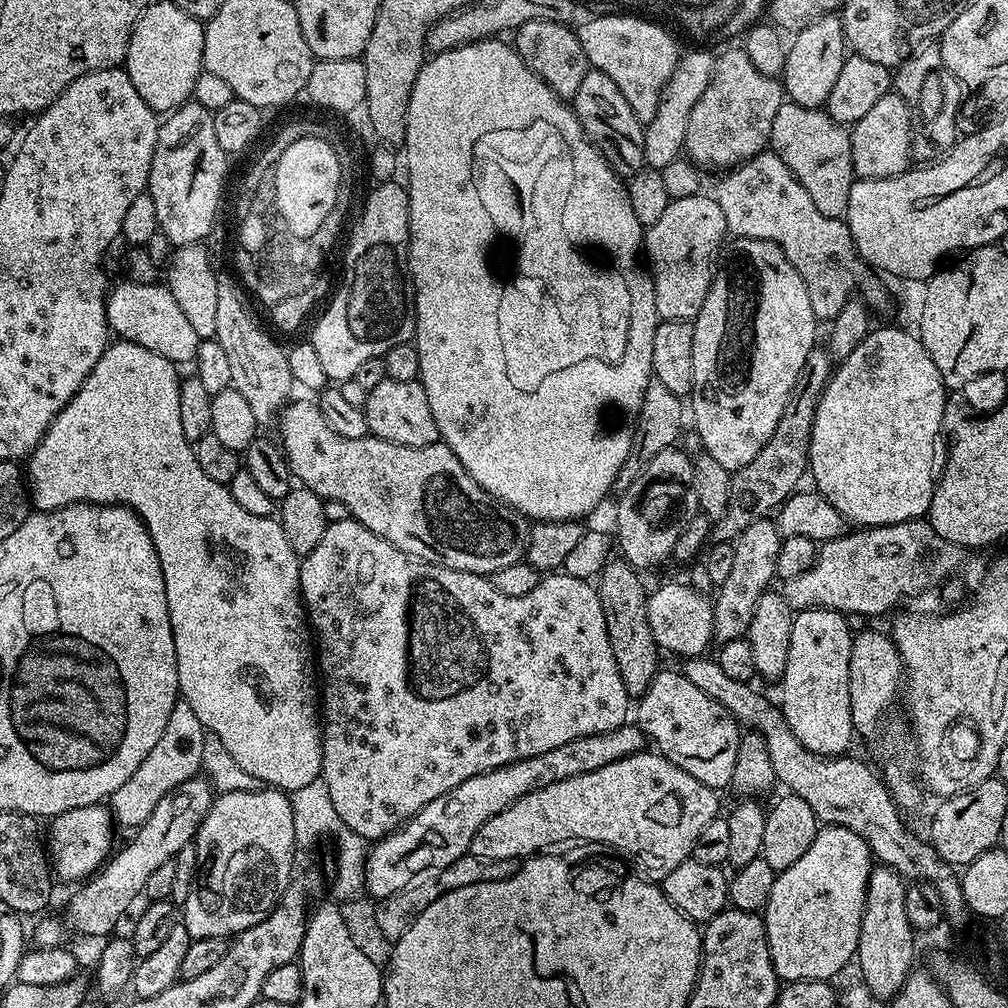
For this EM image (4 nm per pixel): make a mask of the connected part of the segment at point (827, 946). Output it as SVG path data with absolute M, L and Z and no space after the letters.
M833 824L821 827L817 831L814 842L810 842L810 846L806 850L806 854L802 854L802 858L798 858L798 862L794 862L794 866L790 866L786 871L779 873L774 882L774 890L770 890L770 902L765 906L762 913L764 917L764 929L766 930L766 938L770 946L770 958L774 962L774 970L777 977L781 981L791 982L794 980L827 980L831 981L832 976L836 976L849 963L853 963L856 955L856 947L858 946L858 934L862 926L862 914L864 913L864 903L866 902L866 890L868 889L868 879L874 867L874 857L867 842L864 841L854 830L843 828L842 826L834 826Z

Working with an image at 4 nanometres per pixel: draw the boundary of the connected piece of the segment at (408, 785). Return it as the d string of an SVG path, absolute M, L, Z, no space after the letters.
M349 518L329 523L322 534L322 542L318 542L318 546L314 546L314 550L301 559L300 594L318 649L318 676L324 679L320 742L322 778L330 790L330 802L334 802L338 818L342 818L342 822L354 830L354 834L362 834L366 841L375 842L389 836L395 828L402 827L414 814L418 814L426 802L434 802L434 798L466 782L466 778L474 778L474 774L489 772L534 754L546 754L546 750L554 750L554 746L563 746L565 742L574 742L574 738L602 734L629 723L630 698L626 694L626 686L622 686L622 674L618 674L614 650L610 650L599 591L589 581L568 576L563 570L545 575L538 586L534 586L530 594L522 594L522 598L506 598L506 594L498 591L487 575L459 572L444 568L441 564L418 560Z

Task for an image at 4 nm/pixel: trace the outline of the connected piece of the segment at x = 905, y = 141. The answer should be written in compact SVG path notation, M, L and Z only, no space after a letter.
M895 90L887 92L857 124L851 125L853 173L862 180L881 180L909 171L914 160L912 125L912 109L908 103Z

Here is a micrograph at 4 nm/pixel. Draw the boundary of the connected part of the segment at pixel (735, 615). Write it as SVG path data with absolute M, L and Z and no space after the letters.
M765 518L746 526L742 534L734 541L734 563L726 582L718 585L717 596L714 596L712 613L714 614L714 630L712 635L717 645L731 640L743 640L750 630L750 618L754 618L754 606L758 606L758 598L773 587L772 580L777 579L778 550L781 534L776 528L776 521Z

